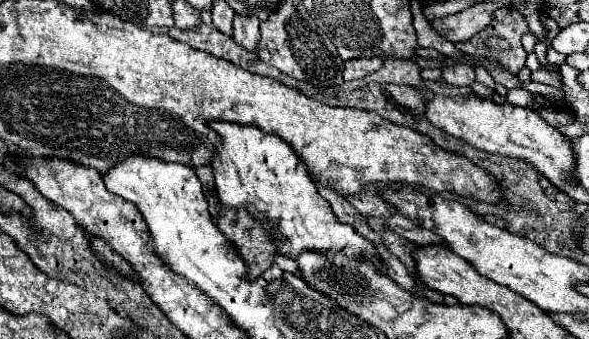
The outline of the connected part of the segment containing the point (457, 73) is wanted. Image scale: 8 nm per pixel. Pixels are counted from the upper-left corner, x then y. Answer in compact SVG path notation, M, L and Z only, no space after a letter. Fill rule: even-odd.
M454 66L454 68L444 68L442 76L446 82L454 86L472 86L476 82L474 66Z

